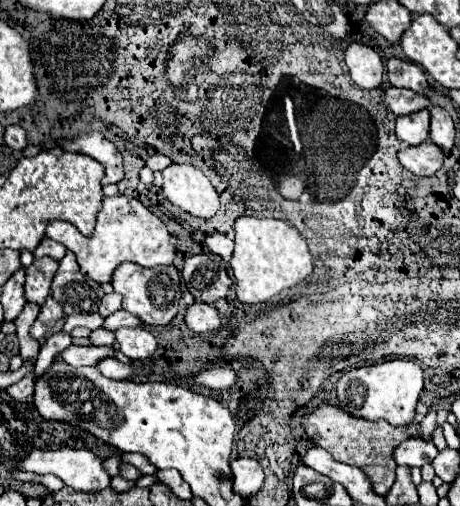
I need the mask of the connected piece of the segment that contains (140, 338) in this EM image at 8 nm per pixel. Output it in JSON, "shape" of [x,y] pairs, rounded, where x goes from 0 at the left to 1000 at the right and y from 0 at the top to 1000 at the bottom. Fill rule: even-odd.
{"shape":[[[289,646],[289,650],[254,650],[254,678],[259,694],[285,709],[320,709],[337,698],[341,674],[315,646]]]}

